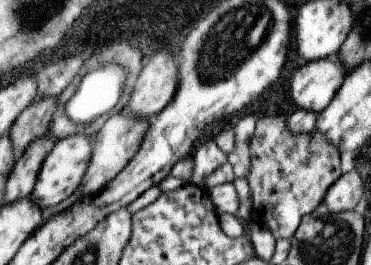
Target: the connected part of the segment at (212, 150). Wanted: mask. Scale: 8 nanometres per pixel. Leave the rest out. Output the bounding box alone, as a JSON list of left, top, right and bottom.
[189,140,227,188]

